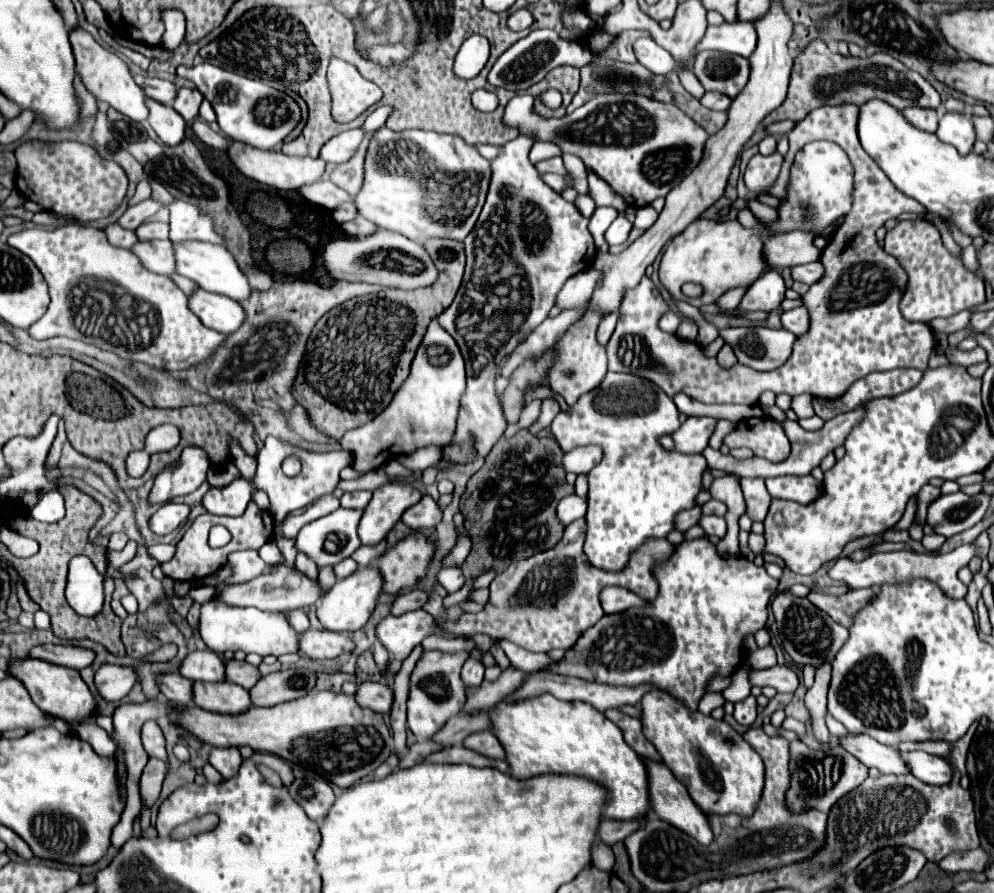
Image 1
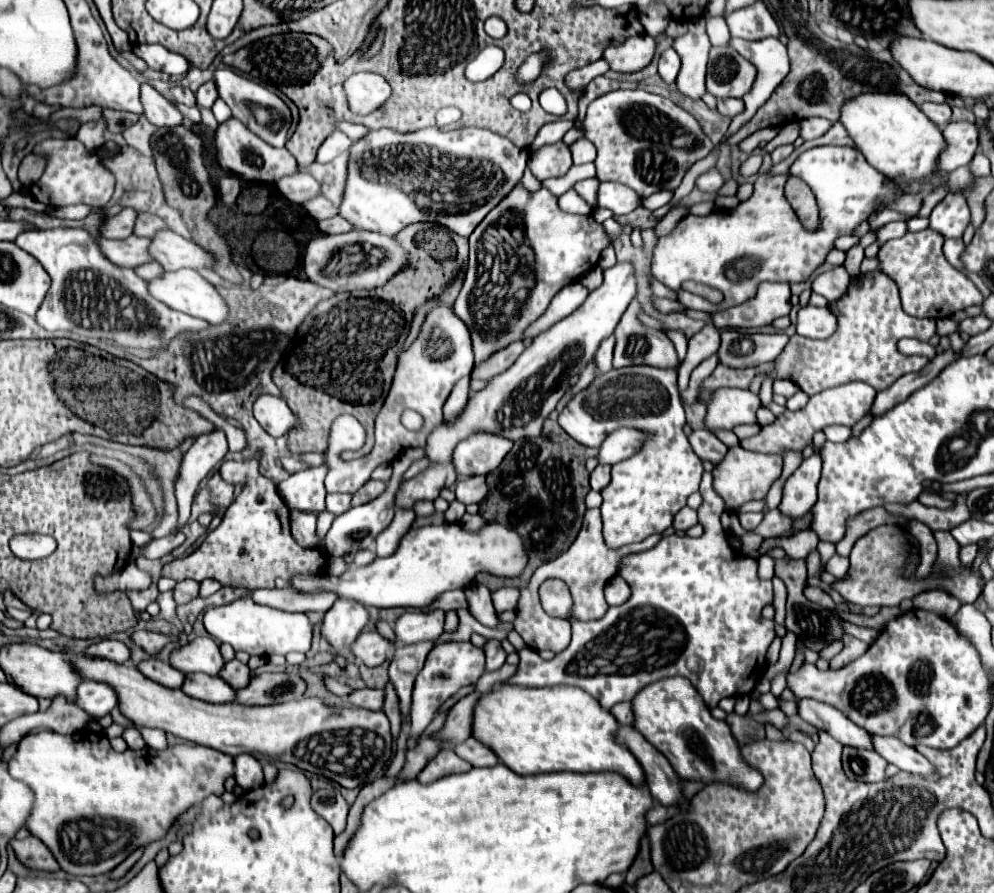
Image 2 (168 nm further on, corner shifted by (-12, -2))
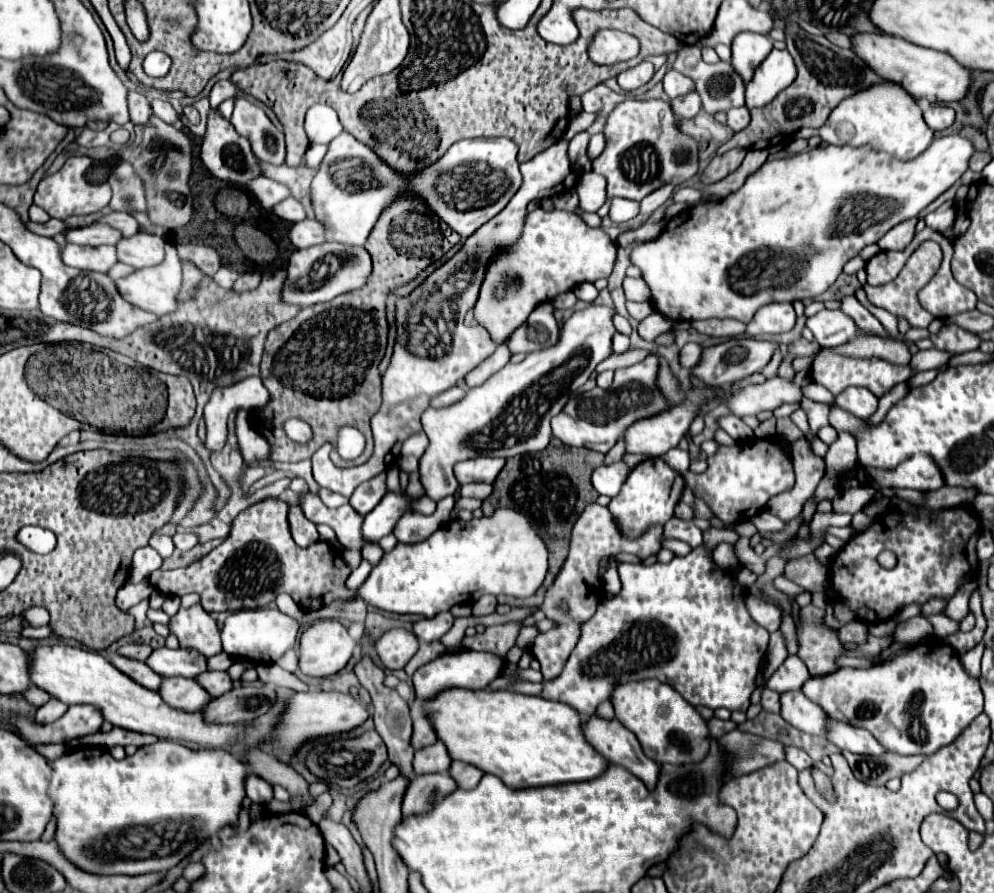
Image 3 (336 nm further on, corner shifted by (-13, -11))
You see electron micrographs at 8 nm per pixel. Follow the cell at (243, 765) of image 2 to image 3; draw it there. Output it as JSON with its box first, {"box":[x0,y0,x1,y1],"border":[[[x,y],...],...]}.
{"box":[245,774,273,804],"border":[[[249,774],[247,776],[247,782],[245,782],[245,790],[247,790],[247,796],[257,802],[257,804],[269,804],[273,800],[273,788],[269,782]]]}

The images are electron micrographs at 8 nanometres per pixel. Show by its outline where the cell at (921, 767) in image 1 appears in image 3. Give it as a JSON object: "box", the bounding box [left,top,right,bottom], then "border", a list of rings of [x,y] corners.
{"box":[825,718,885,756],"border":[[[829,718],[825,726],[827,726],[825,738],[839,750],[849,750],[853,754],[865,754],[865,756],[877,756],[885,752],[881,744],[873,740],[873,734],[865,732],[863,728],[855,728],[851,724],[845,724],[833,718]]]}

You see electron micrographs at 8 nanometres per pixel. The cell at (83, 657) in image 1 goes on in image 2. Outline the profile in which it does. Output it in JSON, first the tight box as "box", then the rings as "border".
{"box":[82,639,130,663],"border":[[[102,639],[82,651],[82,655],[92,657],[92,659],[108,659],[114,663],[126,663],[130,657],[130,651],[124,643],[112,641],[112,639]]]}

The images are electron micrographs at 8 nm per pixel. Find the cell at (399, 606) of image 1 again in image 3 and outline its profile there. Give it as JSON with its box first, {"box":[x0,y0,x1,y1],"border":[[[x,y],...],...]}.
{"box":[473,596,497,616],"border":[[[483,596],[473,604],[473,614],[483,616],[483,614],[493,614],[497,608],[497,598],[495,596]]]}

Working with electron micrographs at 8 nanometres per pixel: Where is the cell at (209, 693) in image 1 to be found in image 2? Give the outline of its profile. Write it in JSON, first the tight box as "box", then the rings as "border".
{"box":[182,675,236,703],"border":[[[186,675],[182,691],[186,691],[186,695],[192,695],[194,699],[208,701],[208,703],[232,703],[232,701],[236,701],[236,689],[230,687],[224,679],[220,679],[220,677],[212,679],[210,675]]]}

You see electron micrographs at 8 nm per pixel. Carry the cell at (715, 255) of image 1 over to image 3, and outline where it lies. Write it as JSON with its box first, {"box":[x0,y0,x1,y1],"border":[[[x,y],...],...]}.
{"box":[629,134,975,324],"border":[[[953,134],[953,136],[943,136],[943,138],[937,138],[937,140],[933,140],[923,152],[921,152],[921,156],[917,156],[915,160],[909,160],[909,162],[901,162],[901,160],[897,160],[895,156],[891,156],[891,154],[885,154],[885,152],[879,152],[879,150],[875,150],[871,144],[865,144],[865,146],[861,146],[861,148],[853,148],[853,146],[833,146],[833,144],[825,144],[825,146],[817,146],[817,148],[813,148],[813,150],[807,150],[807,152],[801,152],[801,154],[793,154],[793,156],[785,156],[785,158],[775,158],[775,160],[767,160],[757,172],[753,172],[751,176],[747,176],[747,180],[745,180],[745,184],[737,190],[737,192],[733,192],[733,194],[729,194],[729,196],[725,196],[725,198],[721,198],[721,200],[717,200],[717,202],[705,202],[705,204],[699,204],[699,206],[695,206],[695,208],[687,208],[687,210],[683,210],[681,214],[677,214],[675,218],[671,218],[667,224],[665,224],[665,228],[663,228],[663,232],[655,238],[655,240],[649,240],[649,242],[643,242],[643,244],[639,244],[639,246],[633,246],[633,250],[631,250],[631,254],[629,254],[629,260],[631,260],[631,264],[633,266],[637,266],[639,270],[641,270],[641,276],[643,276],[643,280],[645,280],[645,284],[649,286],[649,290],[651,290],[651,304],[653,304],[653,308],[657,310],[657,312],[661,312],[661,316],[665,316],[665,318],[671,318],[671,320],[677,320],[677,322],[683,322],[683,320],[687,320],[687,322],[691,322],[691,320],[705,320],[705,318],[733,318],[733,320],[739,320],[739,322],[745,322],[745,324],[749,324],[751,322],[751,318],[755,316],[755,312],[761,308],[761,306],[765,306],[765,304],[771,304],[771,302],[795,302],[795,300],[805,300],[805,298],[813,298],[813,296],[819,296],[819,294],[823,294],[829,286],[833,286],[835,284],[835,280],[839,278],[839,274],[843,272],[843,266],[851,260],[851,258],[855,258],[865,246],[869,246],[869,244],[875,244],[887,230],[891,230],[893,226],[897,226],[899,222],[905,222],[905,220],[909,220],[909,218],[915,218],[923,208],[927,208],[935,198],[939,198],[945,190],[949,190],[959,178],[961,178],[961,174],[967,170],[967,162],[969,162],[969,158],[973,156],[973,152],[975,152],[975,148],[973,148],[973,144],[967,140],[967,138],[961,138],[961,136],[957,136],[957,134]]]}

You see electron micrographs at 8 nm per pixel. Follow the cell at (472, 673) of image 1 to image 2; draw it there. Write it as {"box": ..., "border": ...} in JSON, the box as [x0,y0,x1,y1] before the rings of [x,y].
{"box":[484,639,506,673],"border":[[[490,639],[490,641],[486,643],[484,651],[486,651],[486,669],[484,669],[486,673],[492,673],[492,671],[496,671],[496,669],[500,669],[500,667],[504,665],[506,653],[504,653],[504,649],[500,647],[500,641]]]}

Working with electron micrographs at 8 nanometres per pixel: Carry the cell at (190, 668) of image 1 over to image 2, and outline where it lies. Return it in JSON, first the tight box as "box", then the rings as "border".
{"box":[170,637,224,677],"border":[[[198,637],[170,655],[170,665],[182,673],[206,673],[216,677],[224,667],[220,647],[210,637]]]}

